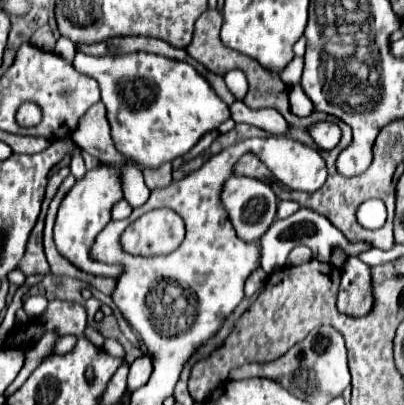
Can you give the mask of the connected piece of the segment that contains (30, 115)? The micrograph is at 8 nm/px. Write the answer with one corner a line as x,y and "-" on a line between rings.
24,103
20,109
18,109
18,115
16,115
16,119
18,119
18,123
20,125
24,125
24,127
30,127
30,125
36,125
36,123
40,123
40,109
38,109
38,105
34,105
34,103

